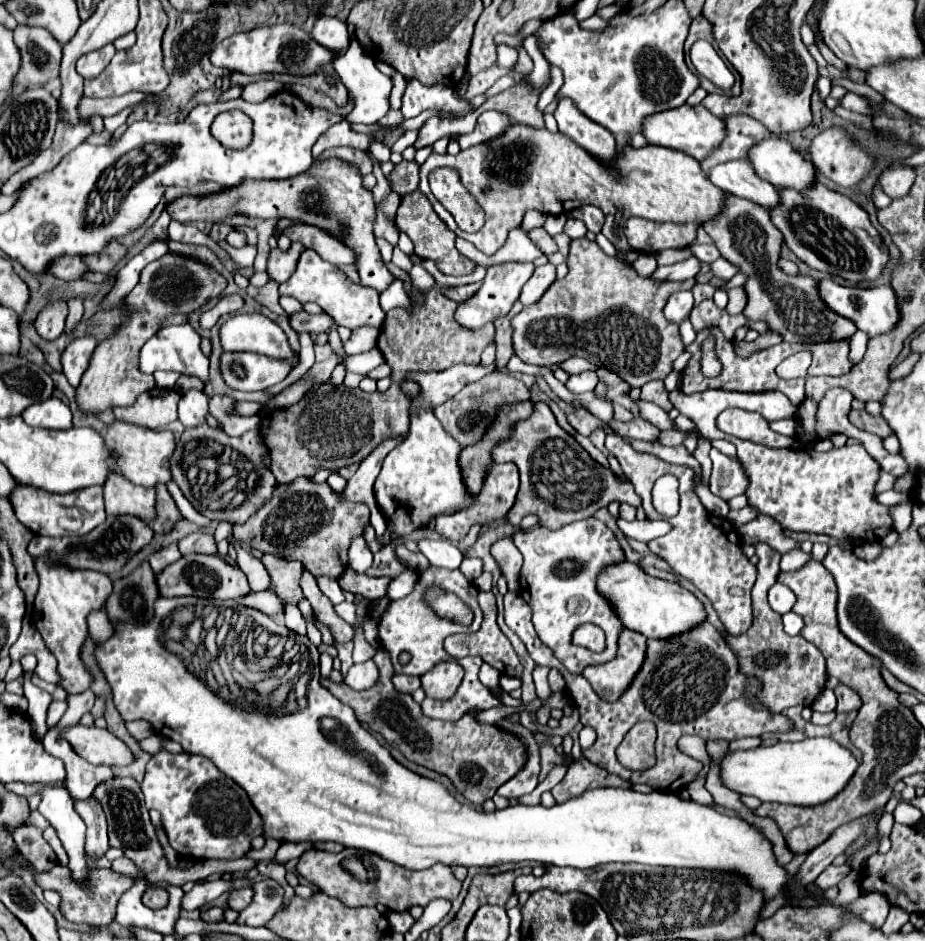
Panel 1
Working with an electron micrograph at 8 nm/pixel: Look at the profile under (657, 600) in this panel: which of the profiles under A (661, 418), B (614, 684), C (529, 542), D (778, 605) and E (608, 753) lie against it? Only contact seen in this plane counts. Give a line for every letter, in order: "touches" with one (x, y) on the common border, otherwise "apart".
A: apart
B: touches (636, 632)
C: touches (608, 598)
D: apart
E: touches (677, 635)

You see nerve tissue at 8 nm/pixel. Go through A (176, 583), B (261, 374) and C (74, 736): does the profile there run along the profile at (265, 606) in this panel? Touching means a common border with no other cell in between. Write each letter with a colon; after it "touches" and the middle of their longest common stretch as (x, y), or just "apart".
A: touches (243, 595)
B: apart
C: apart

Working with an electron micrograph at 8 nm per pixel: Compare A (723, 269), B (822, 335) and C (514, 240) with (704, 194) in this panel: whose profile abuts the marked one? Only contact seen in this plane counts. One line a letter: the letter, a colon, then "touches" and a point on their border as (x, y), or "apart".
A: apart
B: touches (718, 214)
C: touches (502, 244)

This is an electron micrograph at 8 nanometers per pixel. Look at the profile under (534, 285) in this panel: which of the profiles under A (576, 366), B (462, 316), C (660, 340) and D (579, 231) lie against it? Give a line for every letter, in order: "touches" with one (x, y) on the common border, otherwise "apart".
A: apart
B: touches (526, 282)
C: touches (542, 296)
D: apart

